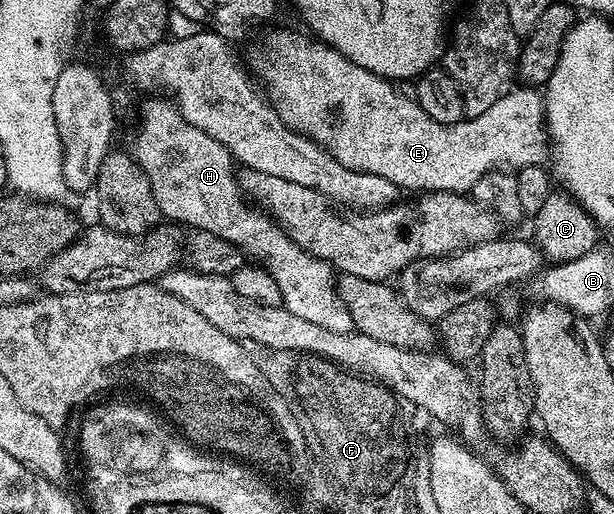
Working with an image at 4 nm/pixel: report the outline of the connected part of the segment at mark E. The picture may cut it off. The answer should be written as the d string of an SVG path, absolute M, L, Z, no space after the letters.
M276 32L270 39L267 51L251 53L248 67L286 126L316 140L323 149L332 153L332 157L336 157L336 161L348 165L348 169L376 173L376 177L385 177L403 192L470 193L476 181L484 177L484 173L495 168L517 169L542 165L547 162L550 154L544 95L541 90L533 87L515 86L485 113L463 118L461 123L441 123L432 121L432 117L424 113L417 98L410 96L409 99L404 92L397 91L394 88L397 86L391 80L356 65L336 48L315 41L306 33Z

